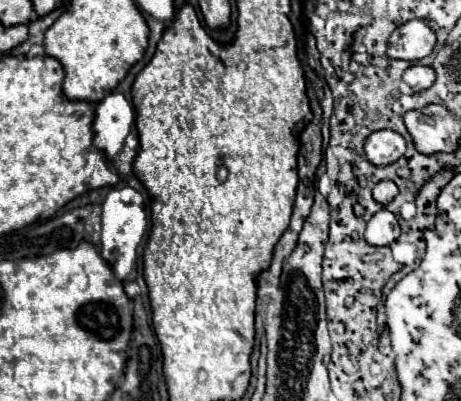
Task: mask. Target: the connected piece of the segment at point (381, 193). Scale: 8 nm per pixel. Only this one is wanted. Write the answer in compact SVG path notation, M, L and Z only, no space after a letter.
M381 181L381 183L377 183L377 185L373 187L373 197L375 197L375 201L381 203L381 205L391 203L397 193L399 193L399 189L397 189L397 185L395 185L393 181Z

